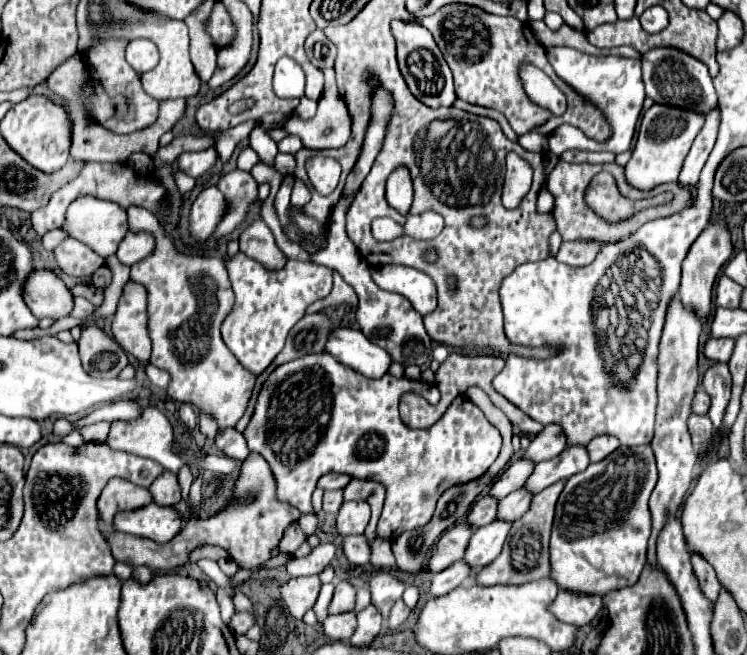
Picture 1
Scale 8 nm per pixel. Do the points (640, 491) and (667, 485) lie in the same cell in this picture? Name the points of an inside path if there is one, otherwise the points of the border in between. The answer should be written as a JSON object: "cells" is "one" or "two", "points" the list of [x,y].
{"cells":"two","points":[[647,563],[647,543],[651,536],[649,499],[659,478],[655,454],[651,445]]}

